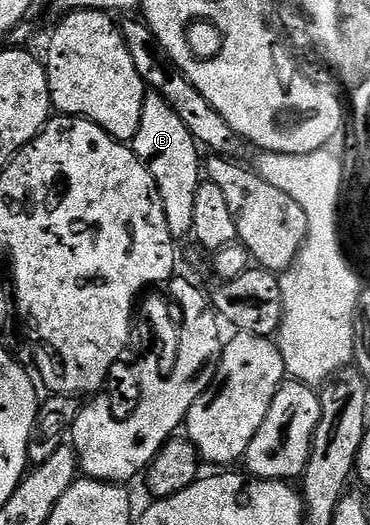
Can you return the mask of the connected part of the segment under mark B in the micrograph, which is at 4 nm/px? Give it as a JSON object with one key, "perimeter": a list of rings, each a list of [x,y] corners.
{"perimeter":[[[148,92],[144,96],[141,127],[137,127],[133,148],[146,165],[149,175],[153,175],[153,183],[157,183],[172,237],[186,238],[193,227],[193,206],[201,184],[201,149],[196,145],[193,135],[189,135],[189,127],[181,123],[177,111],[173,111],[173,107],[169,107],[161,95]]]}

